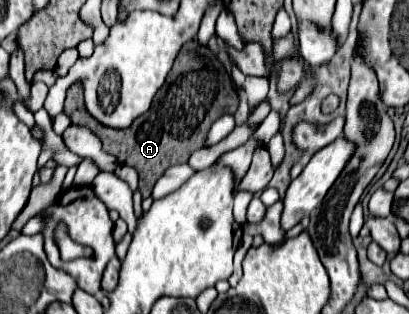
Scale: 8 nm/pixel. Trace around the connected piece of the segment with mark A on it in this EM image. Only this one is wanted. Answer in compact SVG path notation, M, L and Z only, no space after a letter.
M189 41L177 55L175 65L165 85L155 95L151 109L137 117L129 129L109 129L95 121L83 105L83 85L79 85L79 81L69 87L63 113L71 117L73 125L91 129L101 139L105 153L115 155L121 165L137 169L139 191L143 199L147 199L163 171L171 165L187 163L193 151L203 149L211 123L217 121L223 111L235 111L237 103L237 93L219 59L211 53L209 47L201 47L197 41Z

